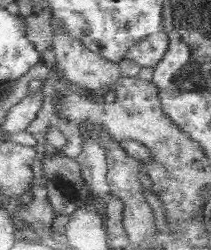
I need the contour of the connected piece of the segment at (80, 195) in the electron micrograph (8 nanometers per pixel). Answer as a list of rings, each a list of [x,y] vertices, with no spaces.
[[[50,147],[43,158],[45,187],[48,190],[46,198],[56,216],[70,216],[95,201],[93,196],[89,196],[91,190],[87,188],[76,159]]]

